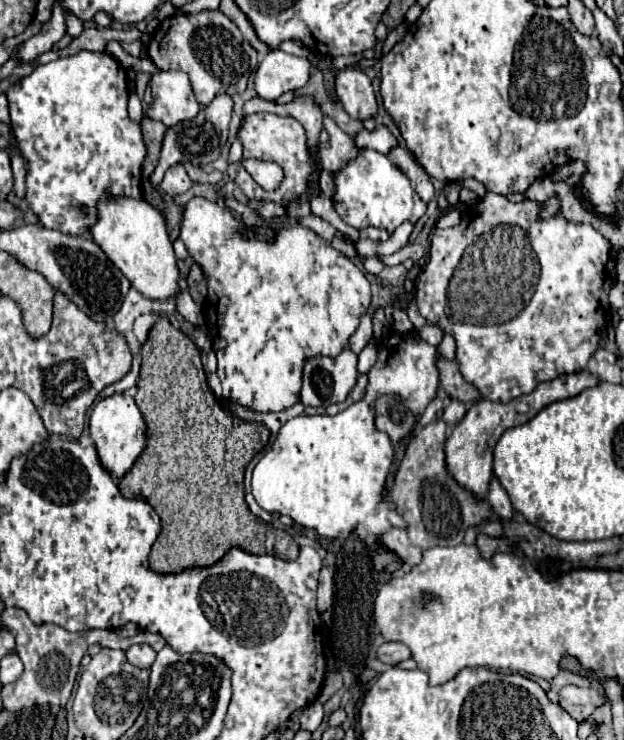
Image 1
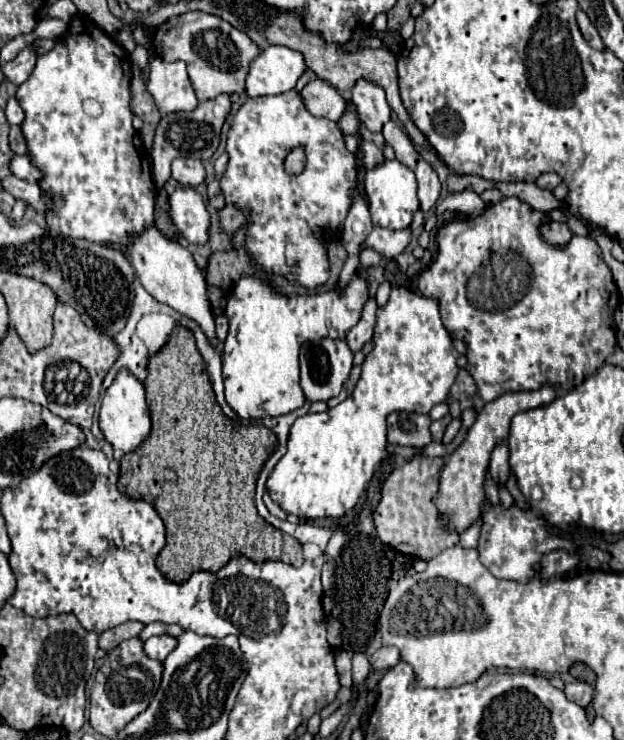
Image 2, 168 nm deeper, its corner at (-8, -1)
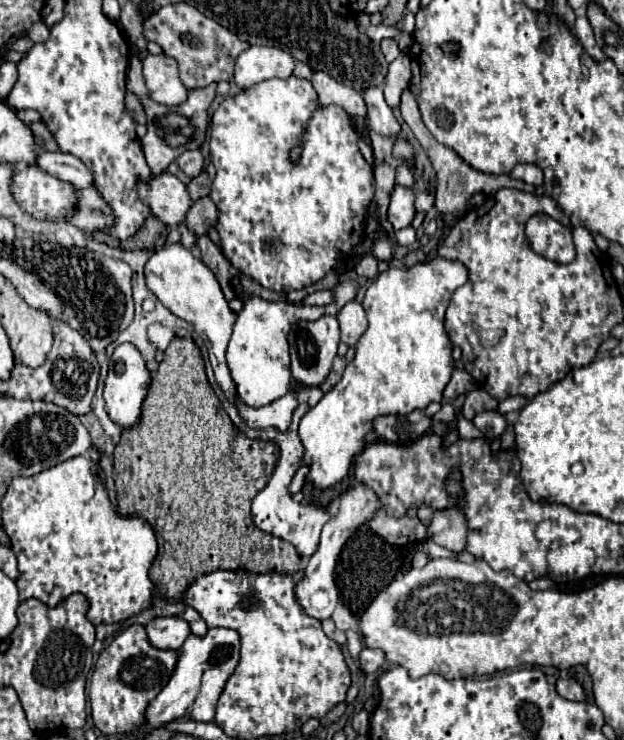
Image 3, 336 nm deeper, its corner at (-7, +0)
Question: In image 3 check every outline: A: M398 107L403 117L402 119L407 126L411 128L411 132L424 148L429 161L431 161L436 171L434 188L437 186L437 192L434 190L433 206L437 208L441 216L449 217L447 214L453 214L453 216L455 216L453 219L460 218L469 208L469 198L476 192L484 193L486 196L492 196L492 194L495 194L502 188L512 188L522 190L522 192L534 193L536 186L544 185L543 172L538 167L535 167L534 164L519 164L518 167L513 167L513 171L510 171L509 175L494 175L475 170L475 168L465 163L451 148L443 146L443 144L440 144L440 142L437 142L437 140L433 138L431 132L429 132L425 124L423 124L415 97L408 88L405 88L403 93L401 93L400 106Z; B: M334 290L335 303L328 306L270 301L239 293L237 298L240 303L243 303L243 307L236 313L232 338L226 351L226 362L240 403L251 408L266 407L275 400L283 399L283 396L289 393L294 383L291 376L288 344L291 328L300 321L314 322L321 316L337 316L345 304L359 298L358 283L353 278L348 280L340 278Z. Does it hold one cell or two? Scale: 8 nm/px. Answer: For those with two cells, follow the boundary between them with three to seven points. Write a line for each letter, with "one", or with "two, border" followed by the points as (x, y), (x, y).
A: two, border (507, 175), (522, 179), (534, 187)
B: one

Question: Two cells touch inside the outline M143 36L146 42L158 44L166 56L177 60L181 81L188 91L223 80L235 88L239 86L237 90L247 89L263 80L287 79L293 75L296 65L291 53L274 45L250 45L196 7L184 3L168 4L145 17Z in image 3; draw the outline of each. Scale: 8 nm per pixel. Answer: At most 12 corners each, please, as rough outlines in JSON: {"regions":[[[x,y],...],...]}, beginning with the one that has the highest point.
{"regions":[[[189,4],[145,17],[188,91],[234,84],[250,48]],[[250,45],[237,57],[234,86],[287,79],[296,60],[289,52]]]}

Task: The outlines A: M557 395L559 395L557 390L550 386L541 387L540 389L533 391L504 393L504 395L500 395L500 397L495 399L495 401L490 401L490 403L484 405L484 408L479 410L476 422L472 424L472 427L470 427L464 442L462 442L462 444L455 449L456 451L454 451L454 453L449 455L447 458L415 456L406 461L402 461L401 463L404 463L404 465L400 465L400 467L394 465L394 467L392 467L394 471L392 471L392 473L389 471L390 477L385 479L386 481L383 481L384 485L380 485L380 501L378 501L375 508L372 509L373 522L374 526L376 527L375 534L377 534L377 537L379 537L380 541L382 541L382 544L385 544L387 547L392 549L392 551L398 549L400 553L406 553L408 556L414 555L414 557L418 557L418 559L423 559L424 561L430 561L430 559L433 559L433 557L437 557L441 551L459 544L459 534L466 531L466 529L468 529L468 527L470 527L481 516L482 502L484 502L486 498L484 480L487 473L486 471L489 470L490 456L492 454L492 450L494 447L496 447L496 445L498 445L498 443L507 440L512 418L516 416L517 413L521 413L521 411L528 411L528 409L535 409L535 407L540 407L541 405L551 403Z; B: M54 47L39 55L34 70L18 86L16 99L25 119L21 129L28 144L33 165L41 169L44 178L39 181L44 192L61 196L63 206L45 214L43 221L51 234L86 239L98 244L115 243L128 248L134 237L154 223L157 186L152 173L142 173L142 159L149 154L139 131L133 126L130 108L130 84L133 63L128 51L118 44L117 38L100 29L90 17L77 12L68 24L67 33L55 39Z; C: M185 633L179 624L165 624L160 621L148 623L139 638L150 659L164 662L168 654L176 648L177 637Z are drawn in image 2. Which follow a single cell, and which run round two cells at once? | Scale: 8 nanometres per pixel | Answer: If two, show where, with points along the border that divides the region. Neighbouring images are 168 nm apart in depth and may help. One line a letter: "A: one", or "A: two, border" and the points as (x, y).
A: two, border (445, 458), (438, 476), (434, 503), (440, 524), (445, 529), (459, 533)
B: one
C: two, border (176, 638), (170, 634), (158, 634), (150, 636), (143, 642)

